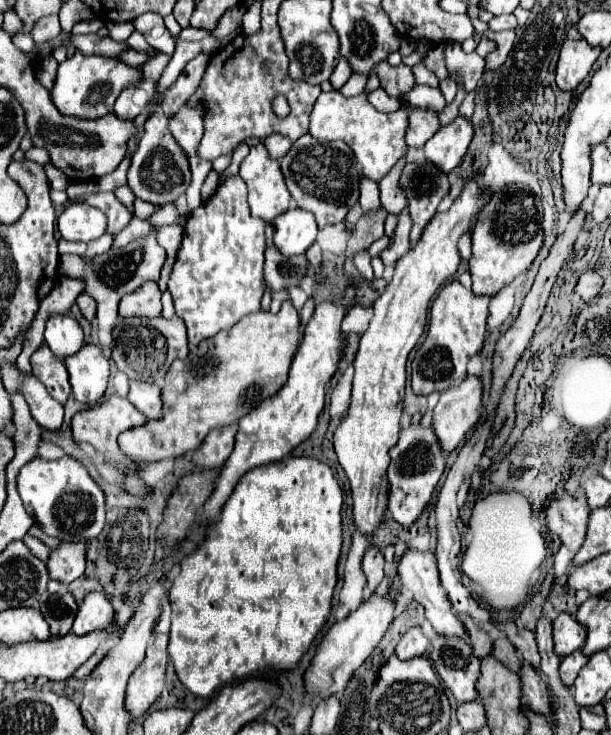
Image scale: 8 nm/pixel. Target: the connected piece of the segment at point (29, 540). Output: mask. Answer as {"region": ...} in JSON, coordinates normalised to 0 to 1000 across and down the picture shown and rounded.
{"region":[[[44,728],[38,736],[41,736],[41,741],[54,750],[54,755],[57,755],[57,758],[64,758],[67,763],[77,763],[77,761],[80,761],[83,747],[80,747],[70,736],[64,736],[64,733],[61,733],[61,731],[54,731],[54,728]]]}

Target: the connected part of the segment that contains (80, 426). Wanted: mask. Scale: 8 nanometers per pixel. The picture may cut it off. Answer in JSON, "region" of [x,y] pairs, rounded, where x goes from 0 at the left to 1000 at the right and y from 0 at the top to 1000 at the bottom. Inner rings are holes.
{"region":[[[182,537],[178,543],[162,546],[159,551],[146,554],[146,556],[139,556],[139,559],[123,562],[123,567],[119,567],[119,573],[116,573],[116,584],[119,584],[119,595],[123,595],[126,603],[129,603],[129,600],[149,603],[159,614],[172,616],[172,624],[175,624],[178,630],[191,633],[195,638],[221,638],[224,630],[211,627],[211,624],[195,614],[195,608],[191,608],[191,592],[195,592],[198,586],[205,586],[205,584],[234,578],[237,573],[241,573],[237,565],[231,565],[208,543],[201,543],[201,540],[195,540],[195,537]]]}

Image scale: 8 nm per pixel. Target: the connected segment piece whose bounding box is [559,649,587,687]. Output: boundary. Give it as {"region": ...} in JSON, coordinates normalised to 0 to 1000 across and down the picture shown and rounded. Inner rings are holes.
{"region":[[[948,883],[938,886],[935,891],[921,894],[921,897],[918,897],[918,907],[915,907],[918,927],[921,927],[928,935],[935,935],[938,927],[944,924],[944,918],[948,918],[948,913],[957,907],[957,902],[961,902],[961,894],[957,894]]]}

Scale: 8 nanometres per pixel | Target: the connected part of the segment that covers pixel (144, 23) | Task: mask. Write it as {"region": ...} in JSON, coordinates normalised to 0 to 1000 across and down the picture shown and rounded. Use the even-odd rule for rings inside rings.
{"region":[[[234,18],[227,23],[218,26],[218,34],[224,42],[231,42],[241,53],[241,59],[270,75],[283,75],[286,69],[286,53],[280,50],[280,45],[273,42],[267,23],[260,18]]]}

